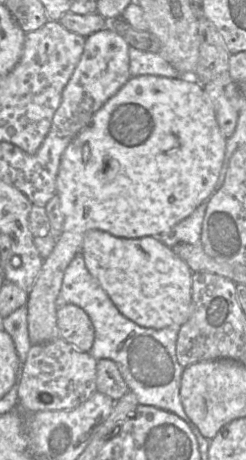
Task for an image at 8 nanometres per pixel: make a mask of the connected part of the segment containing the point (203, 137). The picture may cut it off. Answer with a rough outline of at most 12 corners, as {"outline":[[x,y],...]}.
{"outline":[[195,76],[130,77],[61,157],[32,345],[88,231],[156,237],[213,195],[227,139]]}

